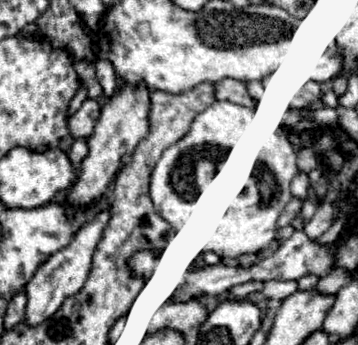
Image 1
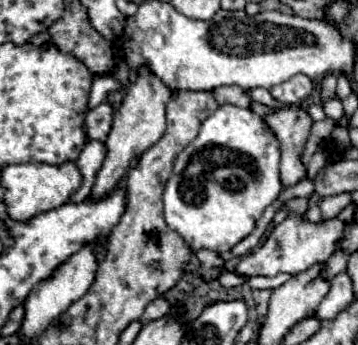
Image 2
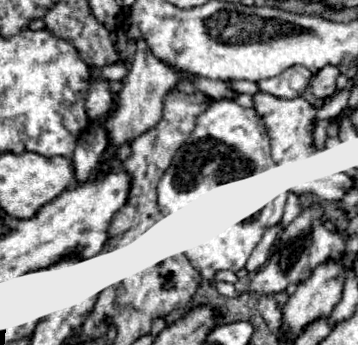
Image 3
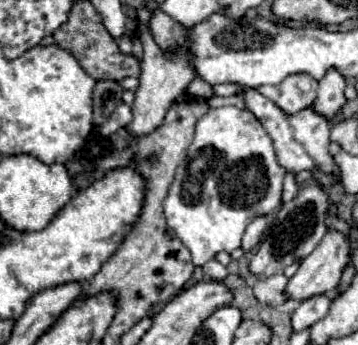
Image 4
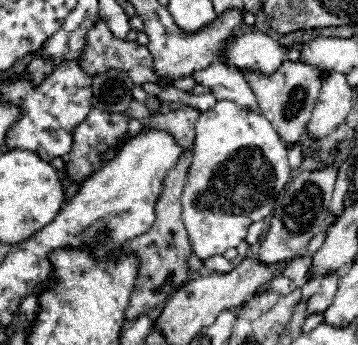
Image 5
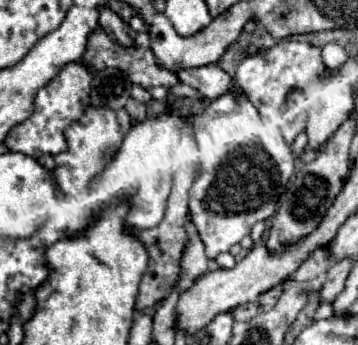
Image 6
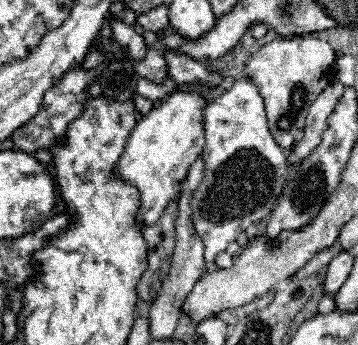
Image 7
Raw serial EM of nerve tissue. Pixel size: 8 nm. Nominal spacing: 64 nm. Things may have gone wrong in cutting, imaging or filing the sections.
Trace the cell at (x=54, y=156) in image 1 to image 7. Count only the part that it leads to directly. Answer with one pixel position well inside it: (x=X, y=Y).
(x=14, y=194)

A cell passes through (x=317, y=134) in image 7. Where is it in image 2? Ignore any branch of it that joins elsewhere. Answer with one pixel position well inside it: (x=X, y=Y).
(x=329, y=83)

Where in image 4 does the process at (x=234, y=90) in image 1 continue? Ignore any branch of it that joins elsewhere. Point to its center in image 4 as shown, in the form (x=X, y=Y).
(x=199, y=89)

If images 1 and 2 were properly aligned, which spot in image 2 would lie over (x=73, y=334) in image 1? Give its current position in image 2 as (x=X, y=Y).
(x=78, y=337)

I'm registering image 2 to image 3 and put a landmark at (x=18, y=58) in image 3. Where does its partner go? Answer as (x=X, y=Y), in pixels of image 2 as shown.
(x=25, y=72)

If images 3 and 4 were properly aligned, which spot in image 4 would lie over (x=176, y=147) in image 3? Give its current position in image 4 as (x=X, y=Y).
(x=180, y=155)

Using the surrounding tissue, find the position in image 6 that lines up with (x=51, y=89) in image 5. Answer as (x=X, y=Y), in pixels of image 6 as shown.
(x=47, y=91)

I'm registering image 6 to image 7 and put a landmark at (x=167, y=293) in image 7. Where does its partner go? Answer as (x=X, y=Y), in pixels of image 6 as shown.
(x=171, y=291)

